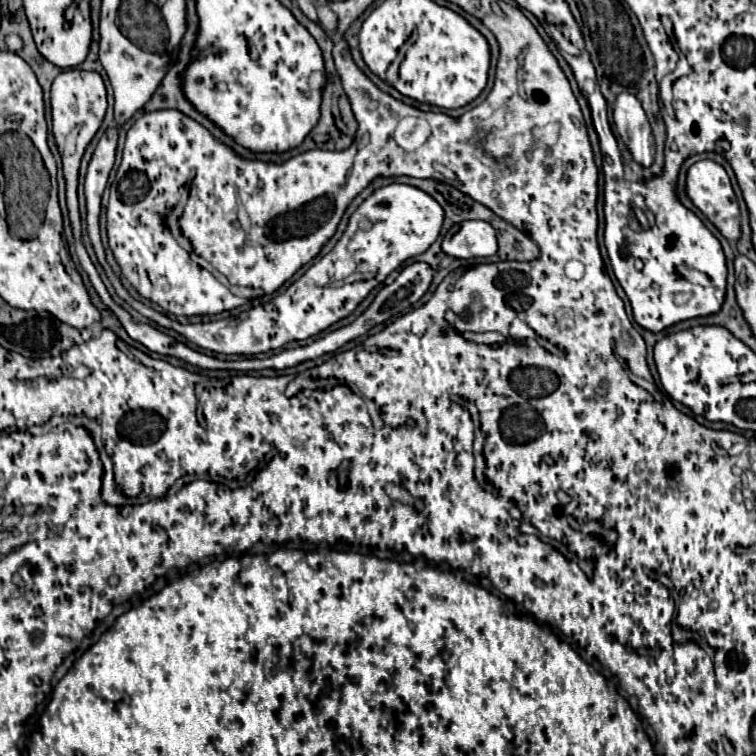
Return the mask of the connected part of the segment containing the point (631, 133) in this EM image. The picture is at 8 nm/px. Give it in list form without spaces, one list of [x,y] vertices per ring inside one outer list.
[[[620,94],[612,116],[620,138],[632,152],[632,158],[640,166],[650,168],[654,164],[656,146],[654,146],[654,136],[648,116],[642,110],[638,98],[634,94]]]

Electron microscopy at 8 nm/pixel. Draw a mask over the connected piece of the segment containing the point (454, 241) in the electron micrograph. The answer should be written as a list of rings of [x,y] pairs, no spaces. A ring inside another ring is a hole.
[[[466,220],[446,232],[442,250],[454,258],[490,258],[498,252],[496,232],[484,220]]]

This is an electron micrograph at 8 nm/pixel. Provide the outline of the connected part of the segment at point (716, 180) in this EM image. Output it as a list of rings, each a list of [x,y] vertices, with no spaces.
[[[700,160],[690,166],[686,176],[686,188],[690,200],[708,216],[708,220],[726,236],[726,240],[738,240],[740,238],[740,208],[736,194],[732,190],[732,182],[724,166],[720,166],[714,160]]]

